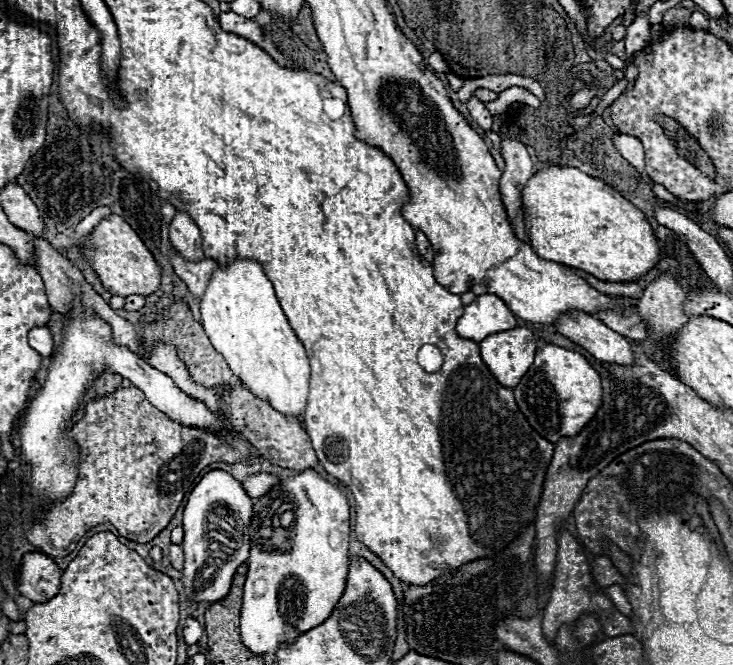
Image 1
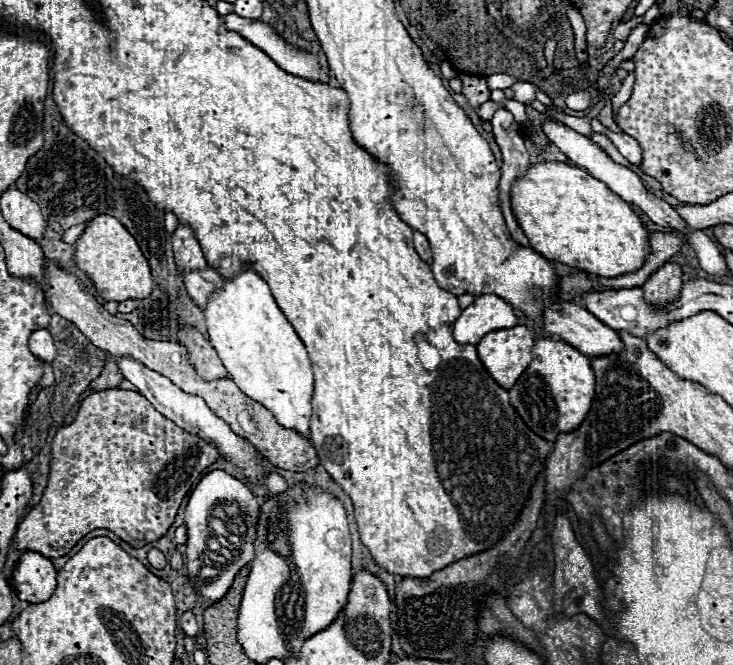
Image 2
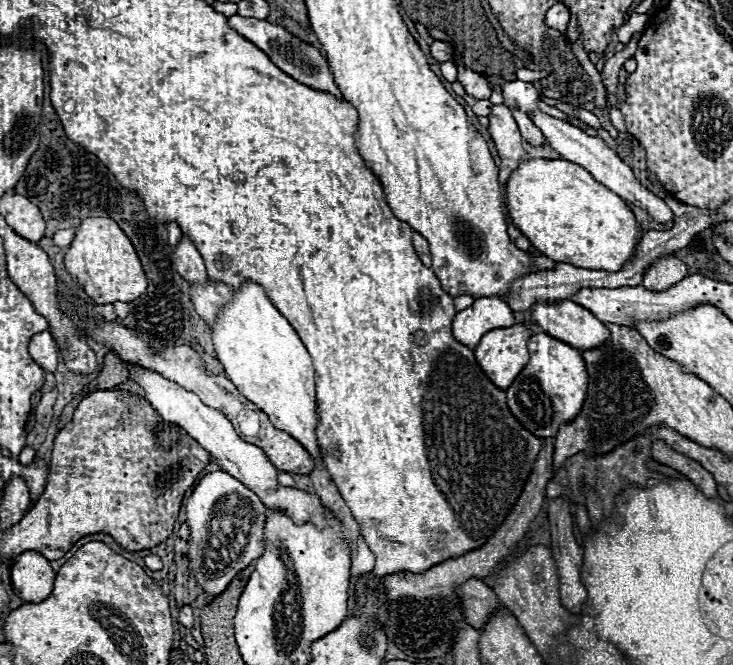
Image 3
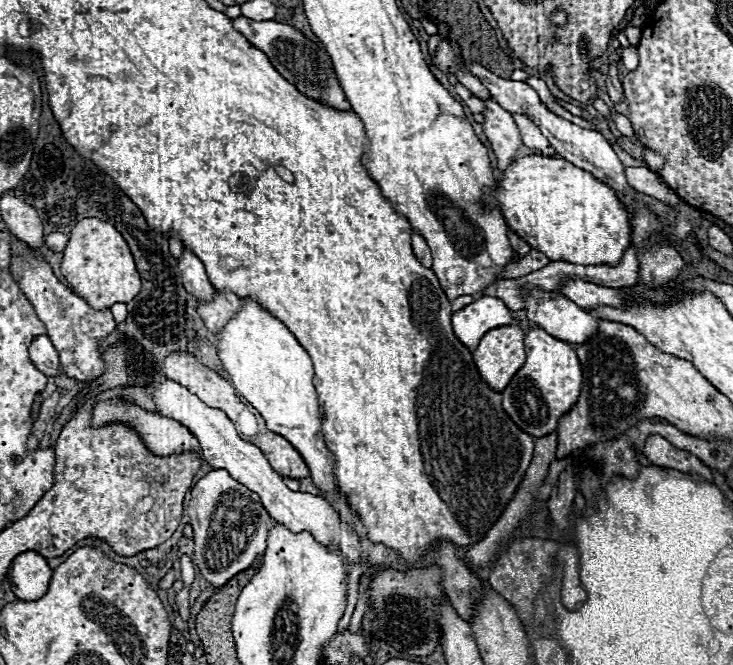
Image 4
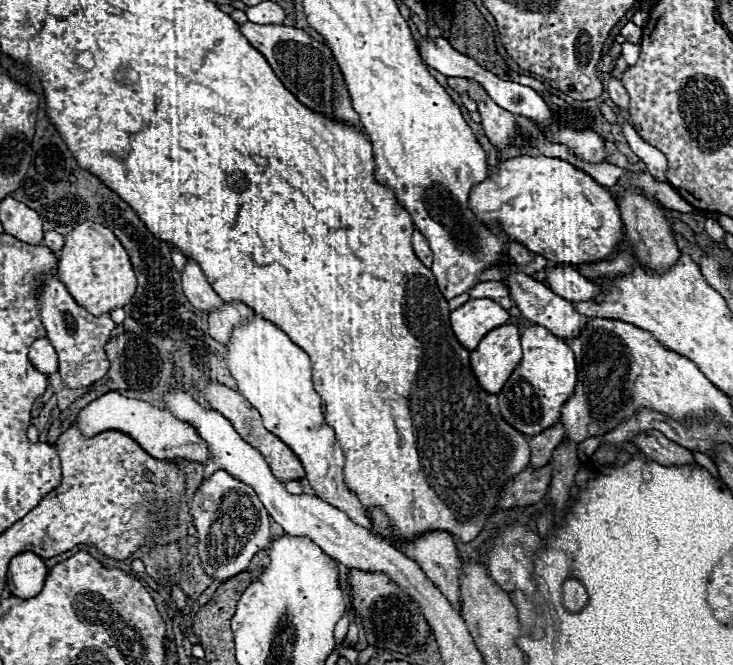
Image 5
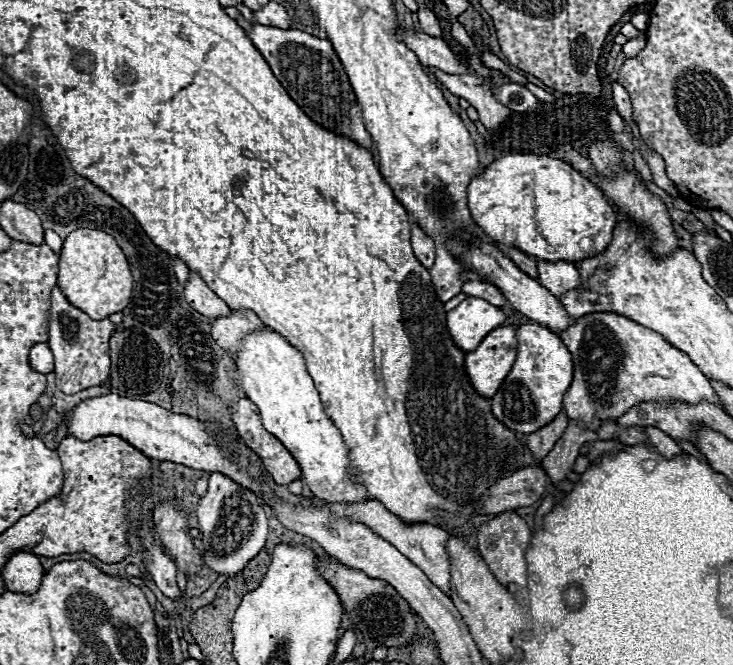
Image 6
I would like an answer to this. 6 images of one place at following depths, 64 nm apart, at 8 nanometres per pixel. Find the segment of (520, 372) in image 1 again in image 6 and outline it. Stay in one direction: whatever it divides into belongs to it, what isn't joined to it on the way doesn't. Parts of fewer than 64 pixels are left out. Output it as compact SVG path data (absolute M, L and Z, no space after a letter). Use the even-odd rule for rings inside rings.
M500 326L492 330L476 350L468 352L464 358L464 368L472 386L484 398L492 398L500 382L510 372L516 358L516 340L512 326Z

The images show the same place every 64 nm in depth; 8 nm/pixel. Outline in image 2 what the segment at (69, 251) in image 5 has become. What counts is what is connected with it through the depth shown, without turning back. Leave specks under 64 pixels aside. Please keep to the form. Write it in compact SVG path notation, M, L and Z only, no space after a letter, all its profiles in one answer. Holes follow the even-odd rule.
M98 216L88 222L86 230L80 234L76 242L72 260L76 268L92 280L96 288L94 294L104 302L146 298L154 288L148 260L144 258L142 250L138 248L136 240L130 236L130 232L112 216Z

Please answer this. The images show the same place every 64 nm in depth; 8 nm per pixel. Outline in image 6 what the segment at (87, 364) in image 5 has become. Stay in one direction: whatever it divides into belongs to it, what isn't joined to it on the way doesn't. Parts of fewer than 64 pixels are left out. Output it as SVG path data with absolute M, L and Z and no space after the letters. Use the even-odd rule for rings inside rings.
M52 290L52 308L50 308L50 350L54 354L54 374L56 388L64 394L76 394L92 386L102 386L108 380L110 356L108 356L108 338L114 332L114 326L108 320L92 320L82 310L72 306L64 294Z

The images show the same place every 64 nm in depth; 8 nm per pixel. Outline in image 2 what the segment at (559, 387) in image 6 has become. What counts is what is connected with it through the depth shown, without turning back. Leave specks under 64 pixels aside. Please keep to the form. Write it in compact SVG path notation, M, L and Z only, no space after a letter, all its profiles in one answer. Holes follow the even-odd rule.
M536 340L532 346L532 356L534 358L530 366L508 390L510 402L532 432L544 440L554 442L558 434L578 428L578 424L588 414L594 398L594 372L590 368L588 356L580 354L576 348L562 340Z

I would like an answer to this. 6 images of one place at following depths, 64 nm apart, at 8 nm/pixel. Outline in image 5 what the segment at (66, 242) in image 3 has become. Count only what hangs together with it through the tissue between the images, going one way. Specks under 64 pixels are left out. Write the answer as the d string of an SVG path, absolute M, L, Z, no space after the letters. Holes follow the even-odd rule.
M48 230L48 232L44 232L44 240L42 240L42 244L48 246L52 252L60 252L60 250L64 248L64 236L58 234L58 232Z

